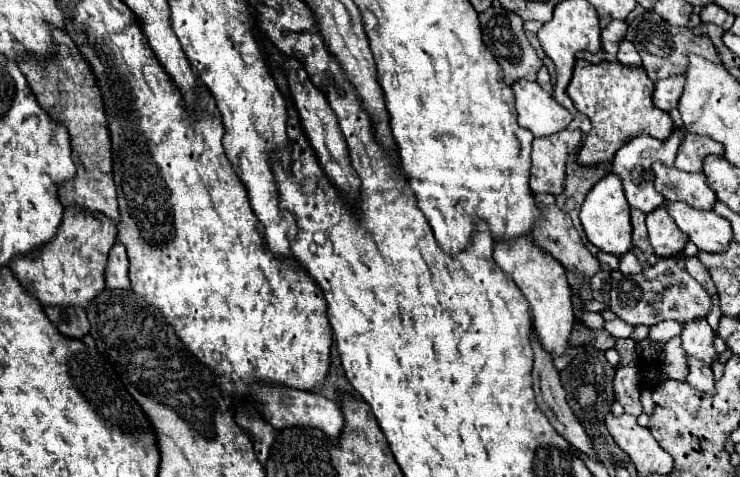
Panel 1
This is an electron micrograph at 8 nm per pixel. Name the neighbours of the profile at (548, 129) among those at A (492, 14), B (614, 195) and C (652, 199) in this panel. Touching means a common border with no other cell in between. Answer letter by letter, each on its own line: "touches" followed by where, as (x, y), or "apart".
A: touches (524, 79)
B: apart
C: apart

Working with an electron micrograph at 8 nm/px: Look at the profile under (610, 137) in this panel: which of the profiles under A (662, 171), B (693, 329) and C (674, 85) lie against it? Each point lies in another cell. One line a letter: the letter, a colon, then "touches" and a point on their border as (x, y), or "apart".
A: apart
B: apart
C: touches (654, 103)

